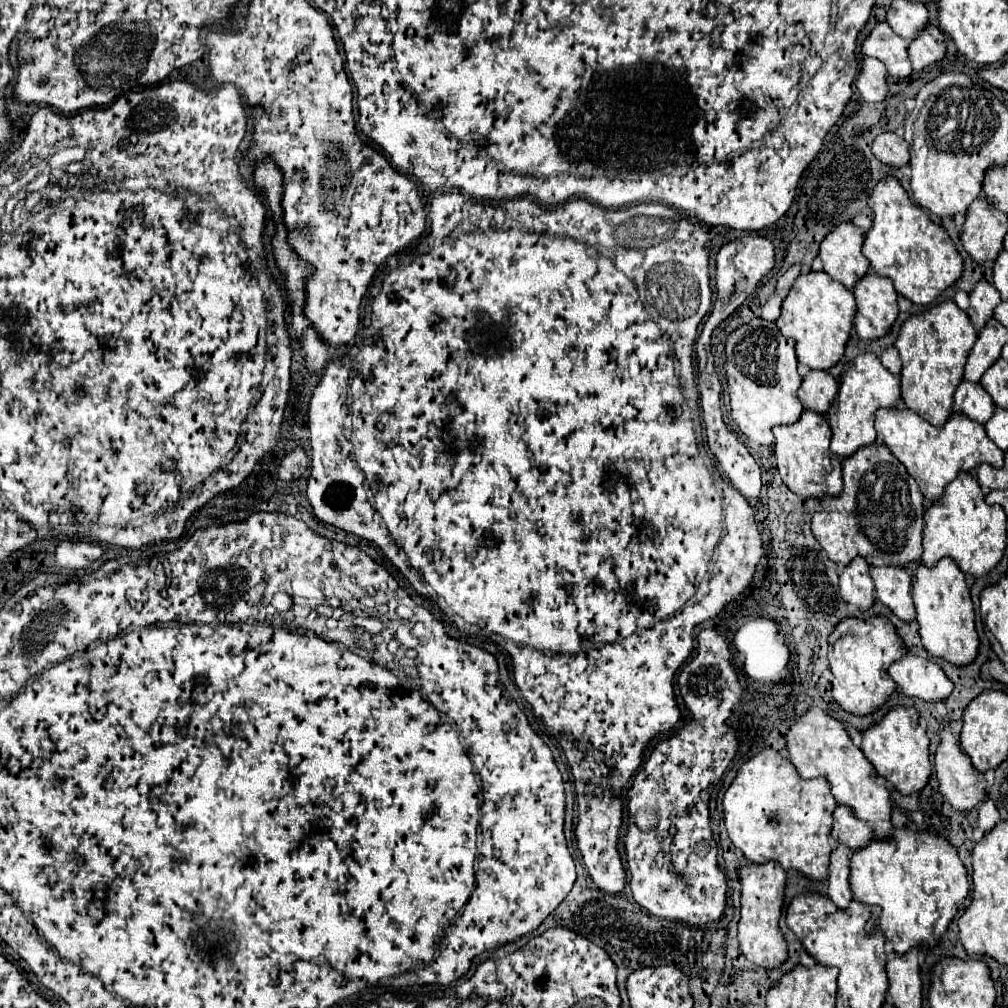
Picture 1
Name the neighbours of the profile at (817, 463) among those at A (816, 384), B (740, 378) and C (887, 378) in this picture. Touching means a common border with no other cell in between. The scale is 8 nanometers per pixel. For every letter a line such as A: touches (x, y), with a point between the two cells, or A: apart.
A: touches (814, 411)
B: touches (785, 424)
C: touches (830, 438)

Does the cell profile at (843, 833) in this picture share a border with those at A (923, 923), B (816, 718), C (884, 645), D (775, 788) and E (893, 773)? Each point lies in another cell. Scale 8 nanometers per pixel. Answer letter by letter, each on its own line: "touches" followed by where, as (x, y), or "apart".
A: touches (864, 846)
B: touches (858, 817)
C: apart
D: touches (832, 824)
E: apart

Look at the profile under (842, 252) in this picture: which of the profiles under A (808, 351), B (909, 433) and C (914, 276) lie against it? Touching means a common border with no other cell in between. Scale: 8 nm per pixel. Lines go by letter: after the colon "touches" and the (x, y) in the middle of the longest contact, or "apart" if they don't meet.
A: touches (836, 280)
B: apart
C: touches (864, 254)

